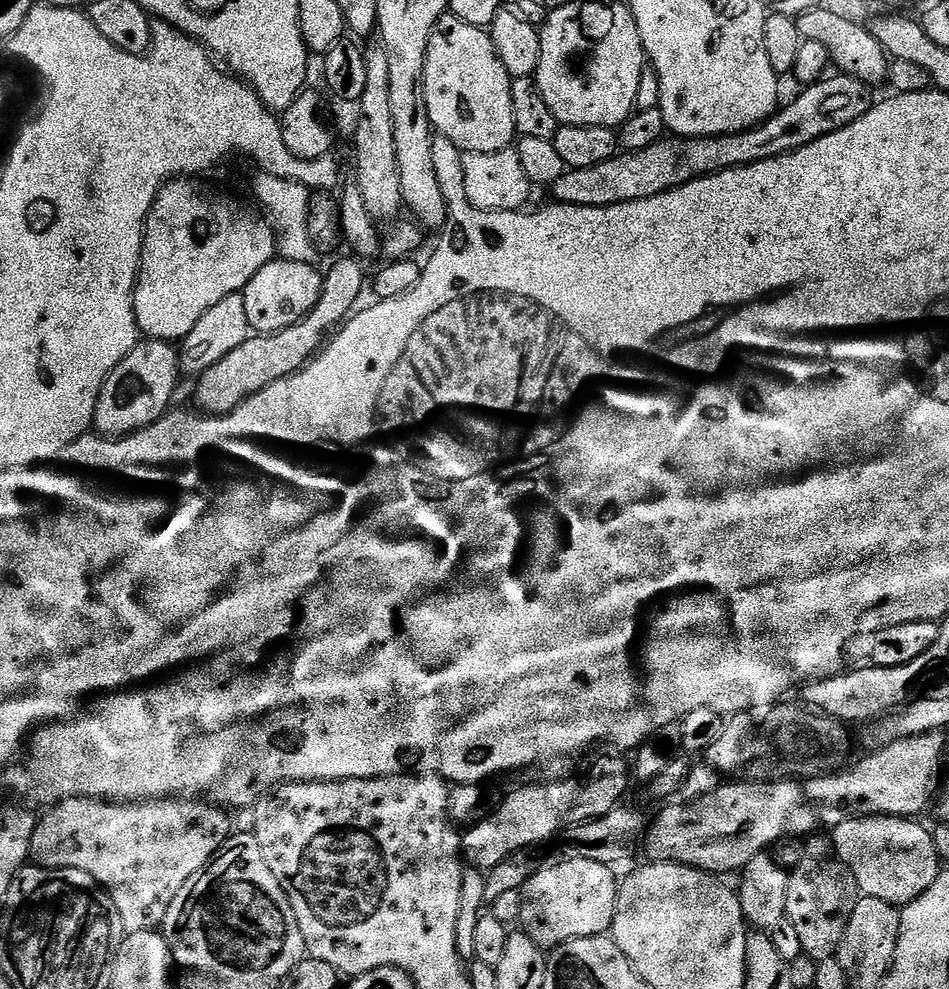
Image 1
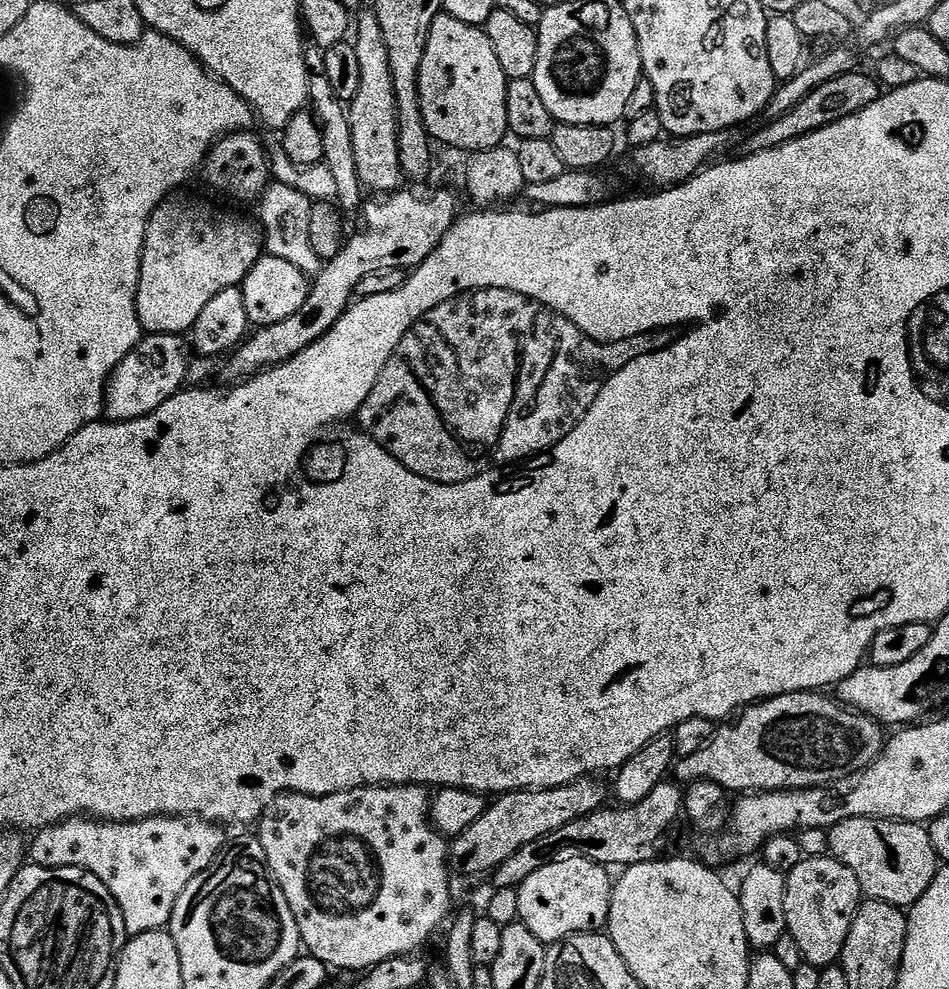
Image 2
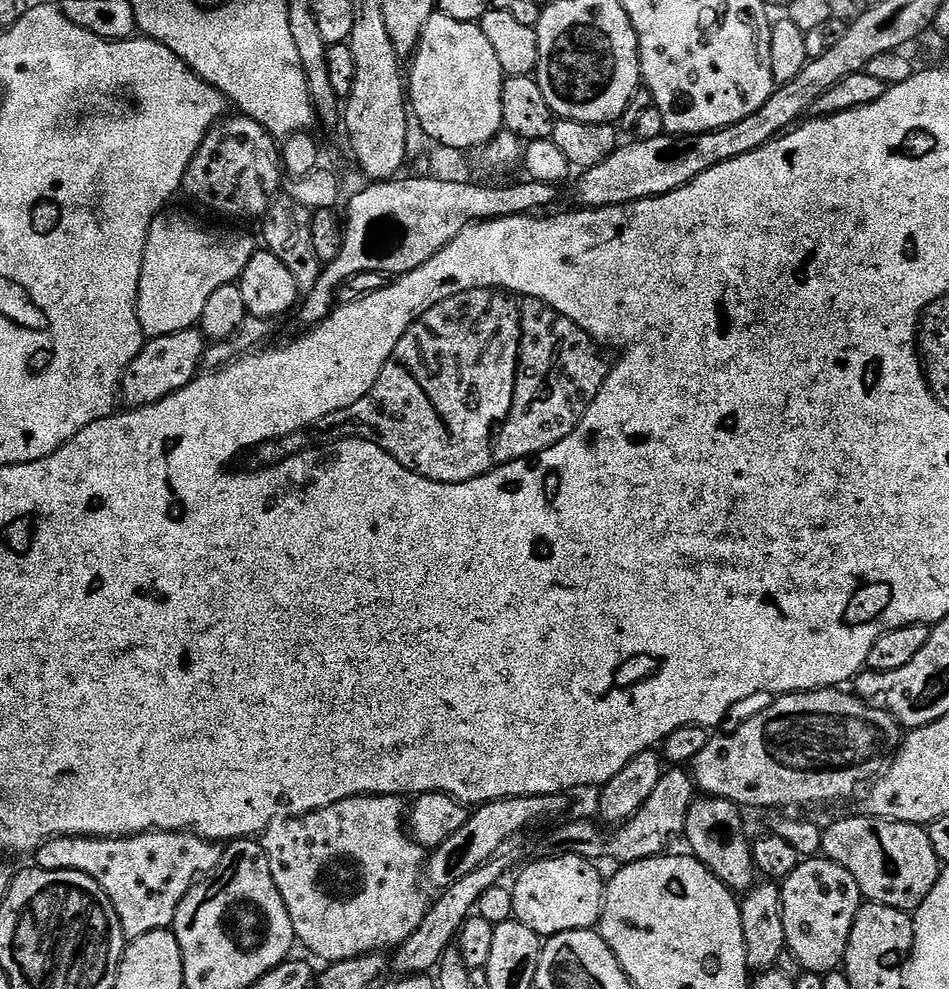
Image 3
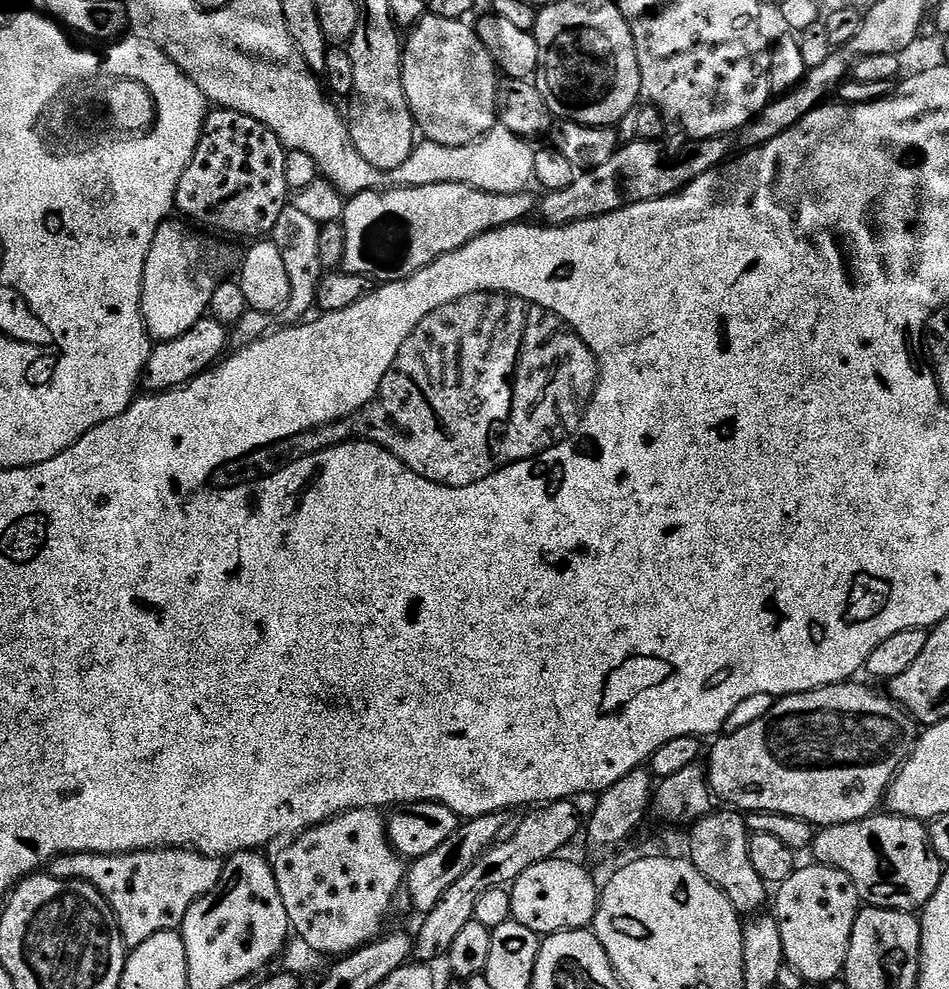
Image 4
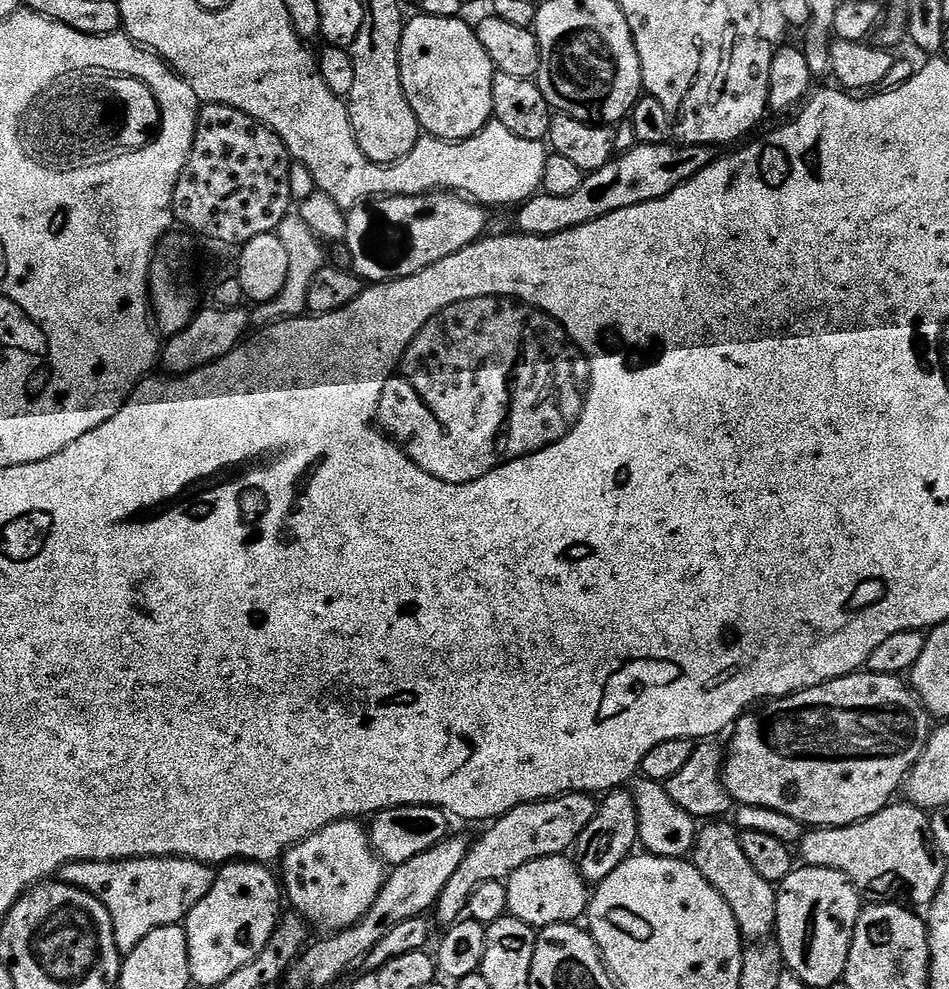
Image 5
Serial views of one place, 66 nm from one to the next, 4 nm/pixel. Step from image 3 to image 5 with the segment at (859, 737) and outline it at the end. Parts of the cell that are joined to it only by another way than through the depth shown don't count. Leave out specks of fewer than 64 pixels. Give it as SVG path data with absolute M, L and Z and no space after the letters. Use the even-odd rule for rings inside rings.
M867 670L853 672L852 675L843 676L837 680L828 680L825 684L805 688L804 691L794 692L790 696L779 697L761 708L764 708L761 712L753 711L751 714L741 716L731 729L732 741L729 742L728 748L726 744L724 771L722 773L726 790L732 795L733 801L737 805L749 804L755 808L778 810L782 814L794 818L799 824L812 828L845 828L848 824L857 824L860 820L870 818L887 808L889 804L893 803L895 796L892 795L899 788L901 791L902 785L907 781L908 774L918 762L922 750L928 744L930 735L928 711L924 709L924 705L921 704L911 687L899 676L874 674Z

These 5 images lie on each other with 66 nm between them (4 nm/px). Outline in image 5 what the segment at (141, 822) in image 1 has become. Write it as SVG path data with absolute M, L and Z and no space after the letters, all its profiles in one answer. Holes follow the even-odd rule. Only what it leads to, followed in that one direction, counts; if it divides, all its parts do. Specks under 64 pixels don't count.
M147 856L142 860L68 864L60 869L58 880L61 884L89 892L106 906L114 926L114 942L122 954L127 954L146 938L146 934L162 926L187 921L190 910L210 894L216 872L209 865L180 856Z

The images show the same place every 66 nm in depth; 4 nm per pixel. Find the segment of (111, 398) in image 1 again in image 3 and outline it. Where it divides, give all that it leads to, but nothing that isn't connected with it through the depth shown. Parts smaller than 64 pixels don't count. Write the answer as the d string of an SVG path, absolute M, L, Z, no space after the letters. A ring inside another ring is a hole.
M187 328L174 334L153 336L145 343L143 350L124 369L122 400L129 409L149 408L162 402L170 394L185 388L196 379L201 371L200 360L206 347L206 337L196 328Z

